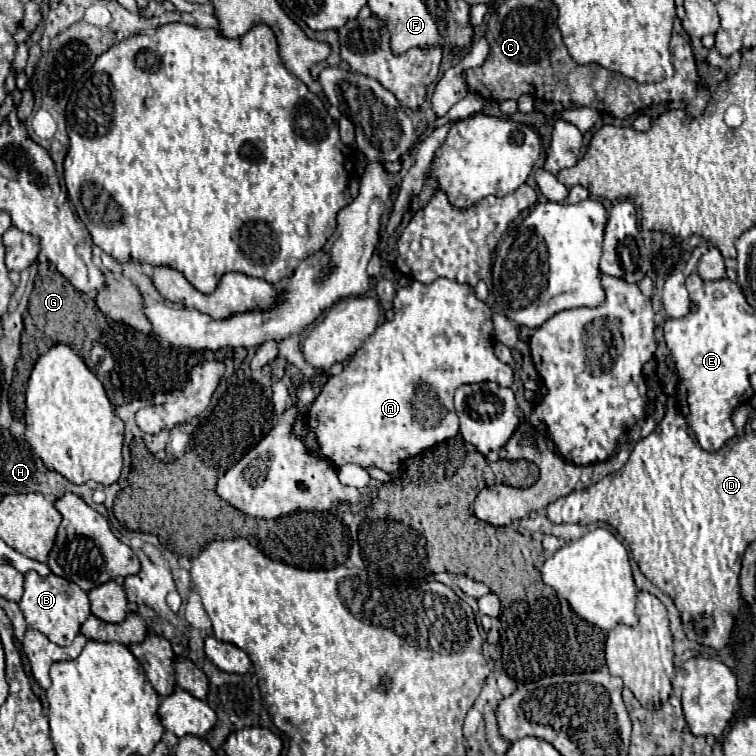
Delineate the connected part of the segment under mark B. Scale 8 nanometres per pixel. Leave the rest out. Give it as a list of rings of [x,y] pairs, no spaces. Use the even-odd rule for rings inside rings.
[[[28,571],[24,575],[24,595],[20,599],[20,609],[32,629],[44,633],[56,645],[70,645],[76,633],[80,633],[80,625],[90,615],[90,601],[88,595],[74,583],[64,577],[50,573],[42,579],[36,571]]]

